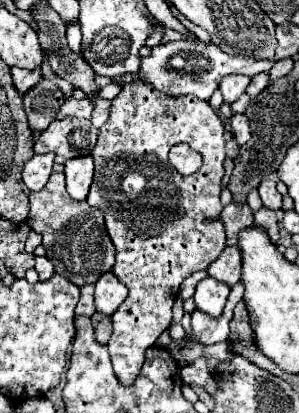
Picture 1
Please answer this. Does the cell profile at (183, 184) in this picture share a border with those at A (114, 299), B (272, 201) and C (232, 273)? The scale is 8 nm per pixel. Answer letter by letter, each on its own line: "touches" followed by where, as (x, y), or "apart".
A: touches (123, 284)
B: apart
C: touches (217, 257)

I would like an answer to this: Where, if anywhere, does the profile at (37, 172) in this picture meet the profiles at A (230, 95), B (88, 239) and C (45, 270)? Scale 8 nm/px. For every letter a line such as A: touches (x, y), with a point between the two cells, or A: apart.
A: apart
B: touches (45, 184)
C: apart

